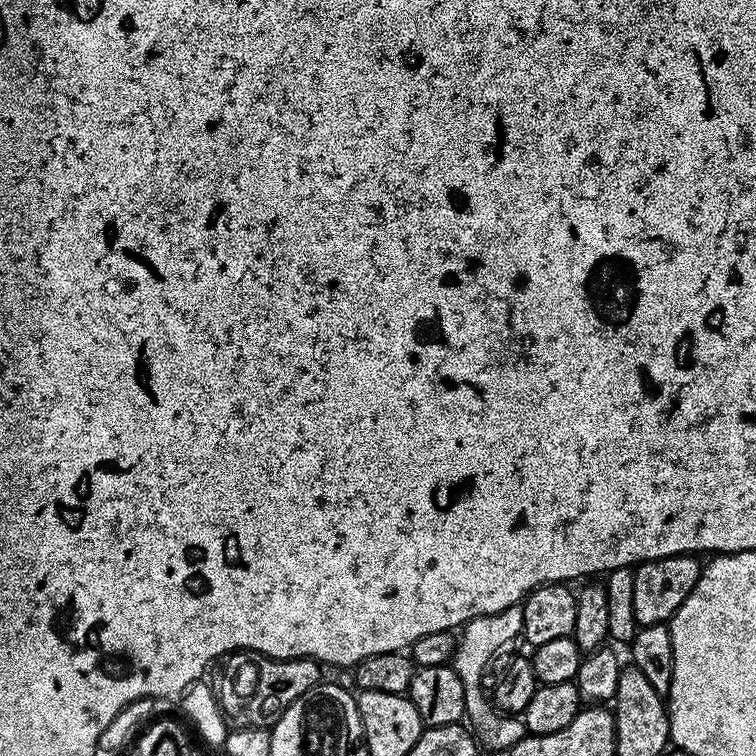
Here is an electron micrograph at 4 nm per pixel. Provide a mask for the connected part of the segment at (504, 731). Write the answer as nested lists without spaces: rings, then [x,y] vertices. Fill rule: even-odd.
[[[523,607],[507,608],[498,614],[479,616],[463,625],[458,636],[458,643],[454,648],[454,667],[458,678],[462,678],[462,686],[466,694],[464,714],[471,731],[477,741],[489,748],[489,753],[495,754],[498,750],[514,746],[526,734],[524,721],[516,714],[501,714],[494,707],[493,701],[484,697],[484,688],[480,685],[480,675],[484,667],[496,656],[496,651],[503,644],[508,644],[512,639],[519,637],[524,631],[522,626]],[[472,723],[472,724],[471,724]]]

